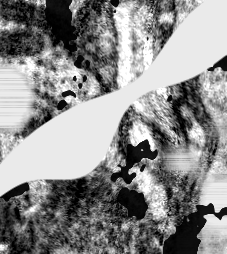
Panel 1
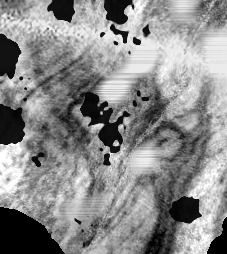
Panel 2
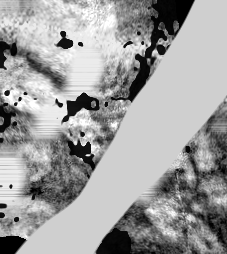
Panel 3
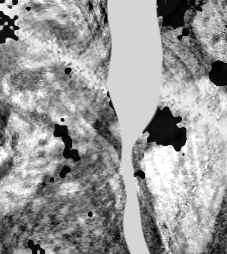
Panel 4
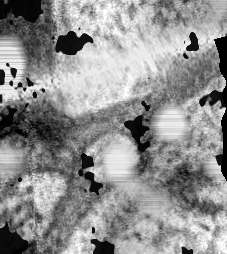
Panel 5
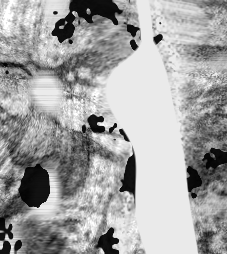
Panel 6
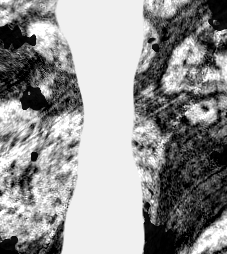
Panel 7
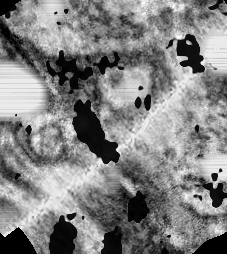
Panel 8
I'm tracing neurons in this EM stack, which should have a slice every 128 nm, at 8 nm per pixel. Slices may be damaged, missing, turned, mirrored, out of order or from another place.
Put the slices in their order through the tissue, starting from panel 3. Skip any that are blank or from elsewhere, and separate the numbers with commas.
3, 7, 5, 8, 2, 4, 6, 1

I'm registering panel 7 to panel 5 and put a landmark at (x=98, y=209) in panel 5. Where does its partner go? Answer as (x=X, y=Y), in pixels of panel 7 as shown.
(x=169, y=19)

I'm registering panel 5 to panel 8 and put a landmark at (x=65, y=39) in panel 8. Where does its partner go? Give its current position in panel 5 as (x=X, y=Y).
(x=79, y=222)

